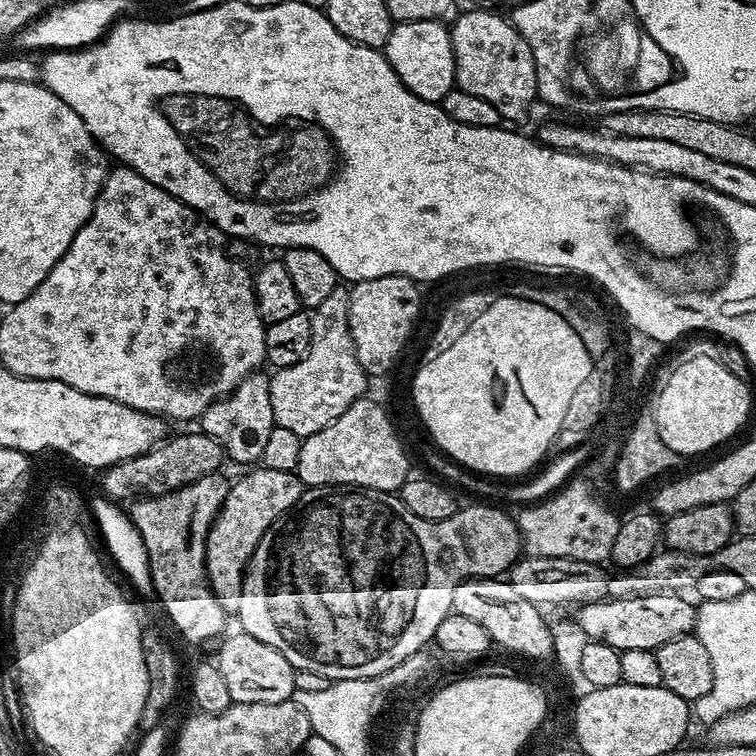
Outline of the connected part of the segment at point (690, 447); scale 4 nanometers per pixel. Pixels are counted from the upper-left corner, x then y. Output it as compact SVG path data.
M692 356L684 360L668 376L668 381L660 388L660 397L656 400L654 417L658 434L662 442L676 453L677 457L696 456L699 452L708 452L719 444L724 444L748 420L748 411L752 408L752 396L748 388L727 368L719 364L712 356Z

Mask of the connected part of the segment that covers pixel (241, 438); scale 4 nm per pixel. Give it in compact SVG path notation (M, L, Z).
M257 370L252 375L247 376L229 396L213 402L198 418L199 431L205 432L208 436L213 436L222 446L224 455L229 461L233 460L236 464L248 464L244 466L252 466L259 461L262 449L265 448L267 438L270 435L270 430L276 428L274 410L270 407L270 379L267 375L263 376L262 373L263 371Z

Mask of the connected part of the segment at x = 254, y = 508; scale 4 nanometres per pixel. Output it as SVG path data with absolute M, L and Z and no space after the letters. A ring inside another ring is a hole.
M263 466L245 472L248 473L237 484L229 487L224 504L208 531L208 541L204 544L204 571L208 573L208 586L228 614L239 609L244 570L258 542L264 537L264 531L279 516L291 510L306 487L295 472L270 470Z

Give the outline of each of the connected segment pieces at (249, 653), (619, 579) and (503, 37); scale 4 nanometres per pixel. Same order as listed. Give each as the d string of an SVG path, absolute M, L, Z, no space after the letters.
M242 630L228 637L220 646L216 665L222 671L226 686L235 704L253 705L255 702L282 702L291 699L295 688L296 670L285 656L272 646L258 641Z
M528 556L517 559L516 563L508 569L506 579L510 586L514 586L518 598L526 598L526 602L537 606L545 606L544 604L572 604L571 606L574 606L579 602L602 601L606 595L612 598L624 598L635 591L635 575L616 574L620 576L614 577L608 584L608 576L602 569L600 564L591 564L581 560Z
M476 8L473 12L461 11L451 21L450 31L456 67L455 87L492 103L505 121L522 119L538 100L536 63L526 38L513 26L511 19Z

